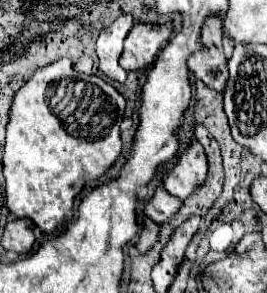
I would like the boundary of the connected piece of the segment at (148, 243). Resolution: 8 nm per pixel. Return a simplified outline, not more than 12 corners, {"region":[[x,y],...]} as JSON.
{"region":[[149,218],[143,220],[139,240],[139,254],[147,252],[159,240],[159,226]]}

